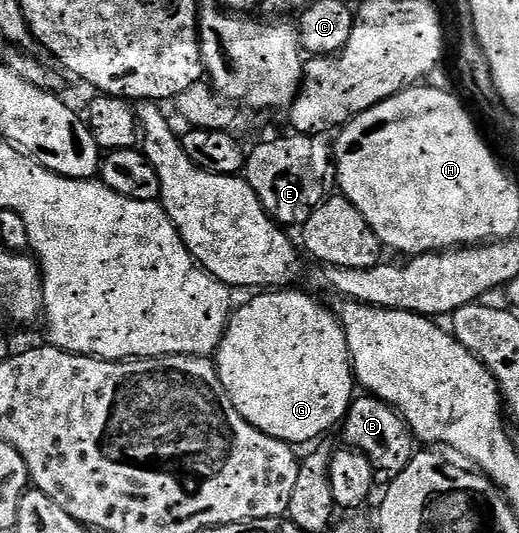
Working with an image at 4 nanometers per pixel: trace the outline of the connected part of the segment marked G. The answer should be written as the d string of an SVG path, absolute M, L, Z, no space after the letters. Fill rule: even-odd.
M276 288L271 292L260 292L257 294L260 294L257 298L252 298L249 302L242 303L241 306L239 303L239 305L233 309L232 316L228 320L228 326L224 330L224 335L220 341L220 347L216 349L214 365L218 376L222 380L222 388L226 388L226 396L230 396L234 408L238 408L238 412L242 417L244 417L251 426L258 428L266 436L289 444L312 441L312 443L315 443L327 435L324 433L326 433L331 426L339 427L341 423L343 423L344 417L347 416L349 408L352 407L354 375L352 372L352 357L348 354L348 345L346 344L344 330L340 326L340 321L337 320L335 313L333 313L329 307L327 310L326 307L319 306L310 295L299 294L296 288Z

